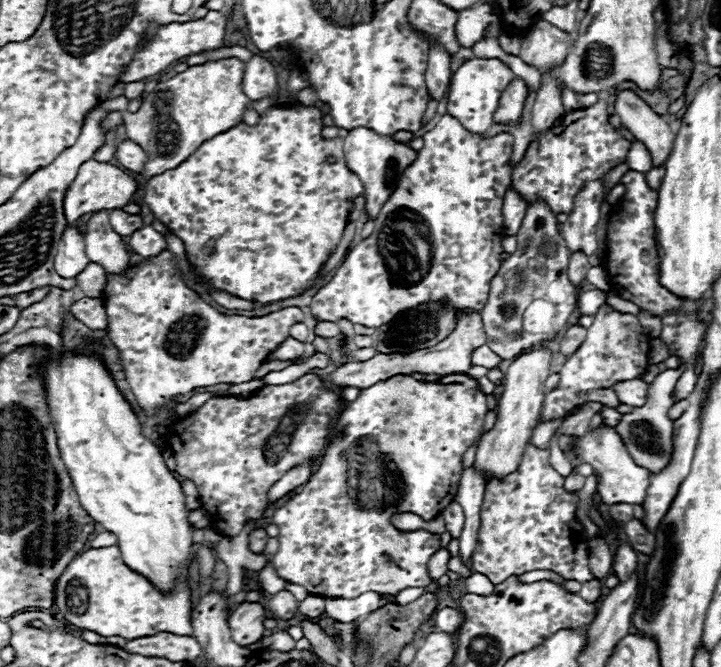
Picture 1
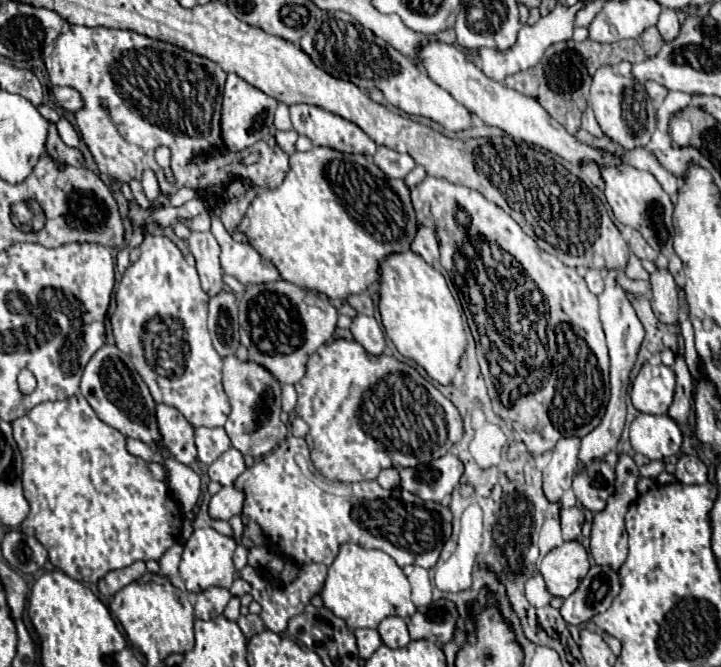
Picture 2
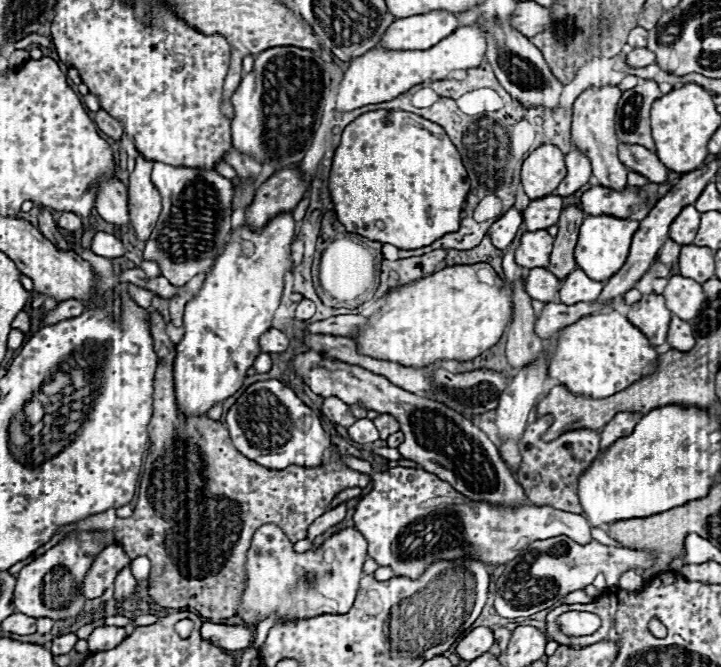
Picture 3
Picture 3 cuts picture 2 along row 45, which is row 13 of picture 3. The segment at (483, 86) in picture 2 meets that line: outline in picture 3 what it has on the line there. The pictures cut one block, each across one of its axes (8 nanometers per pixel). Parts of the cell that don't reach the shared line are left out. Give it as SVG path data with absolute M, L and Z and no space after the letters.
M428 12L410 18L400 18L388 26L376 48L386 50L426 50L450 36L458 28L456 14Z

